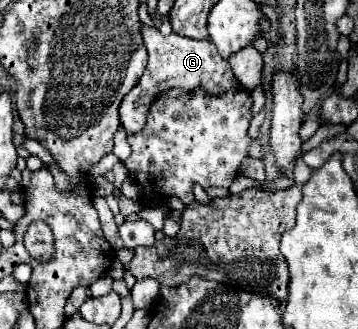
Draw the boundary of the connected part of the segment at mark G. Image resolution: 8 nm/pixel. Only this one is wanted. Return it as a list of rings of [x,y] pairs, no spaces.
[[[142,26],[142,38],[144,38],[144,46],[148,50],[148,66],[146,66],[146,72],[142,74],[138,86],[126,94],[126,98],[122,100],[122,106],[120,106],[120,124],[124,126],[124,130],[128,134],[134,134],[136,130],[144,128],[144,118],[148,114],[148,106],[152,104],[150,100],[156,98],[166,88],[180,86],[180,88],[192,90],[192,88],[202,86],[210,94],[222,94],[222,92],[228,92],[238,86],[236,78],[232,76],[230,64],[216,52],[216,46],[212,40],[196,42],[196,40],[188,40],[178,34],[162,36],[156,28],[148,28],[148,26]]]

